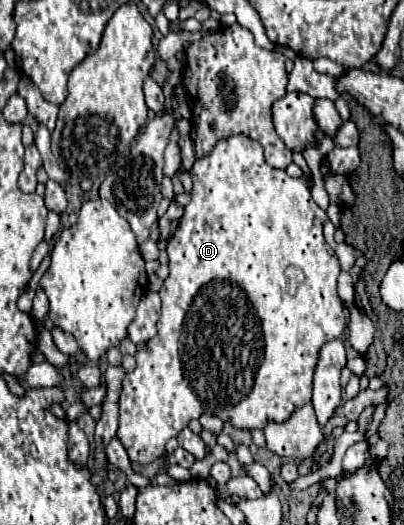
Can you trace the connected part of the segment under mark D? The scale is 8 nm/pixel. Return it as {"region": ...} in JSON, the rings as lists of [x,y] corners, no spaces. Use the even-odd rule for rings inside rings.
{"region":[[[232,135],[232,137],[220,139],[208,157],[198,159],[194,163],[194,167],[190,169],[190,177],[194,183],[192,199],[184,209],[184,217],[180,219],[176,233],[166,243],[170,275],[164,281],[164,287],[160,291],[162,313],[158,319],[158,333],[156,337],[148,339],[142,349],[138,349],[136,369],[124,377],[124,387],[120,391],[120,423],[118,423],[116,439],[124,445],[130,461],[140,463],[140,465],[146,465],[146,463],[152,463],[164,457],[166,441],[176,437],[178,431],[182,431],[188,425],[188,421],[198,419],[202,413],[216,415],[222,421],[228,421],[232,427],[248,429],[248,431],[264,429],[264,425],[270,421],[274,423],[286,421],[298,407],[308,403],[312,397],[312,375],[314,375],[322,345],[332,339],[340,339],[346,329],[344,305],[336,293],[336,279],[340,275],[340,263],[338,263],[334,249],[326,243],[322,235],[322,225],[326,223],[328,215],[312,201],[310,187],[304,179],[294,179],[286,175],[286,171],[270,167],[264,161],[260,143],[256,143],[254,139],[248,139],[246,135]]]}

